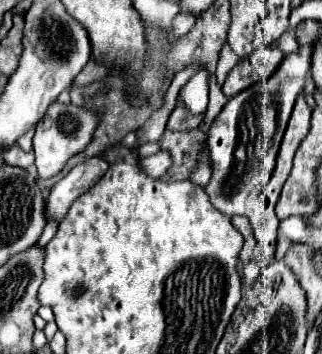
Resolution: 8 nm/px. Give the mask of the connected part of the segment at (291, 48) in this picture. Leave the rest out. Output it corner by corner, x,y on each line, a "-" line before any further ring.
287,31
276,40
272,46
287,50
287,54
298,51
298,44
295,34
292,31

